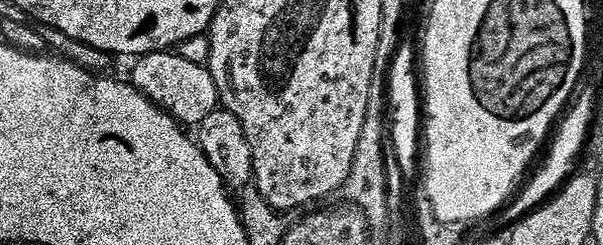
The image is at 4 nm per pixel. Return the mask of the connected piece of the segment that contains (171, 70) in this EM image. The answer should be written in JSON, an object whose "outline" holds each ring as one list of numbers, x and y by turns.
{"outline":[[172,50,152,51,149,55,140,56,134,63,137,64,131,76,133,86,186,128,200,128,201,123,218,109,215,77,209,72,208,66,195,64]]}

